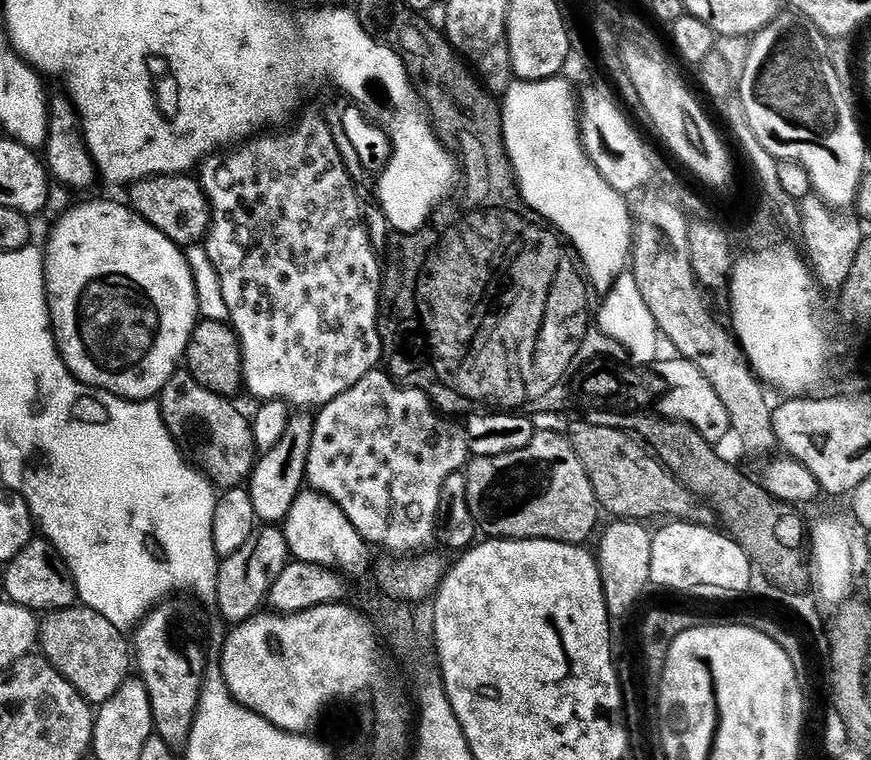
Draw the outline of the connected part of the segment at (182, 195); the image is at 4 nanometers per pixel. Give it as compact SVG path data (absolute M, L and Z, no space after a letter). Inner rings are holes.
M188 174L174 176L148 176L145 180L134 180L127 189L126 203L150 226L154 226L177 246L203 241L210 227L210 205L201 185L192 181Z

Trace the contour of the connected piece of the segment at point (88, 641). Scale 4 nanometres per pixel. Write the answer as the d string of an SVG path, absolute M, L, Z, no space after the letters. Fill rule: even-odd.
M87 606L56 609L45 613L37 623L37 645L41 655L75 687L87 702L94 706L108 701L128 678L126 672L128 668L131 669L132 656L129 643L127 639L125 642L123 636L121 629L108 618Z

